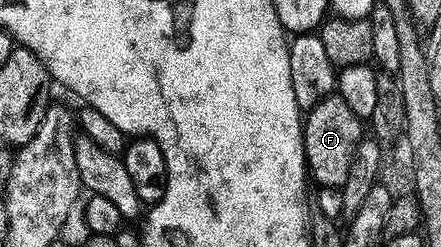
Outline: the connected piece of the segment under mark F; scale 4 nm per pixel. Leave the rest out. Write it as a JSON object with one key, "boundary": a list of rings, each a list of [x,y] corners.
{"boundary":[[[336,94],[325,96],[314,108],[305,113],[302,126],[302,145],[306,151],[306,167],[315,185],[324,188],[341,188],[348,175],[348,166],[357,144],[364,138],[363,117],[352,114],[348,102]]]}

